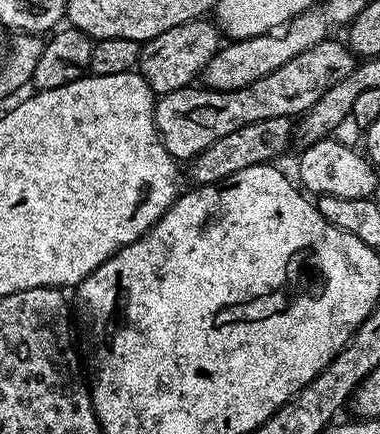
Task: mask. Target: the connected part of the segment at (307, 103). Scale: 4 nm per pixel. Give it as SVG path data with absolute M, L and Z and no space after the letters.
M327 39L316 43L316 47L308 47L308 51L300 51L296 59L288 59L284 67L276 67L272 75L256 79L247 89L221 93L205 87L187 87L159 96L154 103L154 125L162 137L162 146L176 159L189 159L216 143L216 139L224 139L224 135L240 131L248 123L281 117L301 118L324 91L332 91L336 83L352 75L355 54L343 42L341 45L334 40L338 39Z

